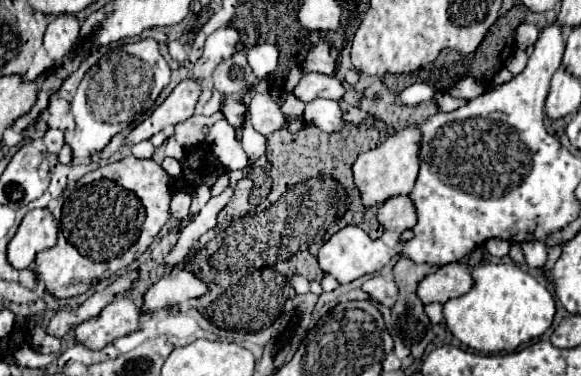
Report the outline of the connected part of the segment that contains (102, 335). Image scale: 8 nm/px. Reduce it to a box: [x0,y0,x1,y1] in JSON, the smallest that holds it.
[75,296,139,350]

